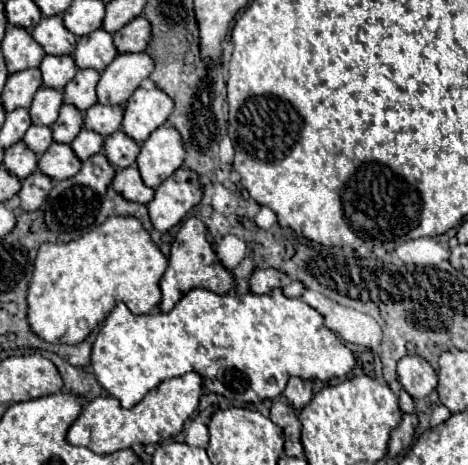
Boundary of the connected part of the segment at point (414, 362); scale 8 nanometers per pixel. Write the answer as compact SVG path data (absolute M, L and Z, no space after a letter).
M404 356L398 362L398 382L406 388L412 398L428 396L436 384L436 370L422 356Z

